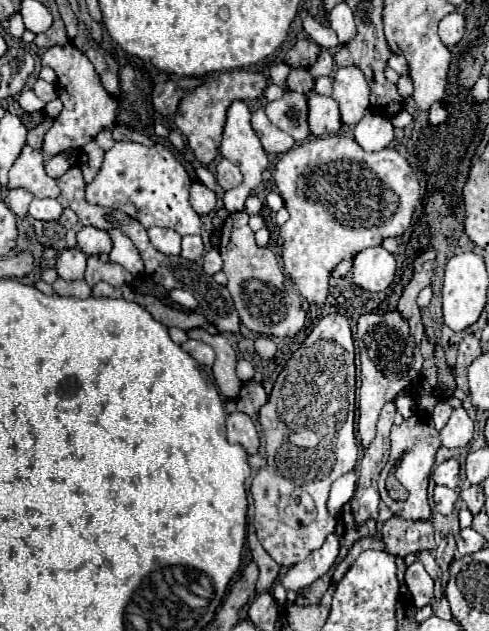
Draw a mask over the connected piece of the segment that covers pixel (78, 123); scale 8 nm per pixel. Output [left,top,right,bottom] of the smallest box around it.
[41,44,117,156]

